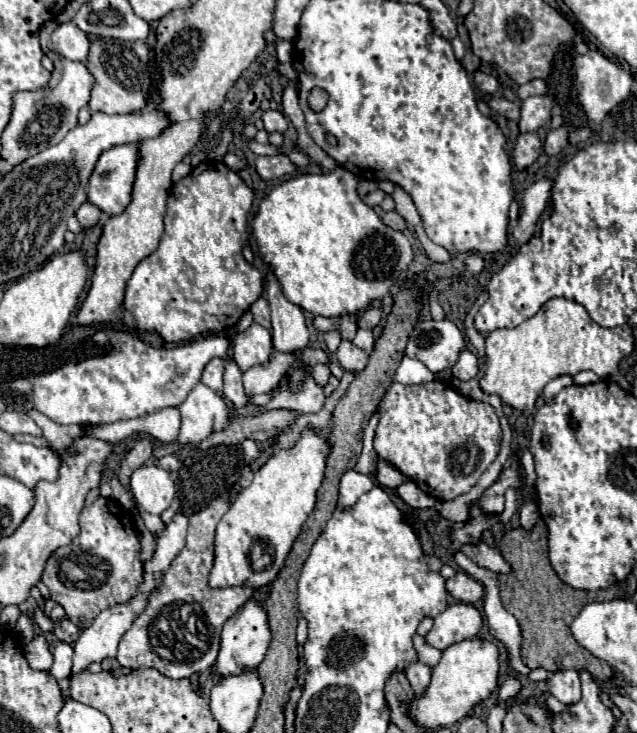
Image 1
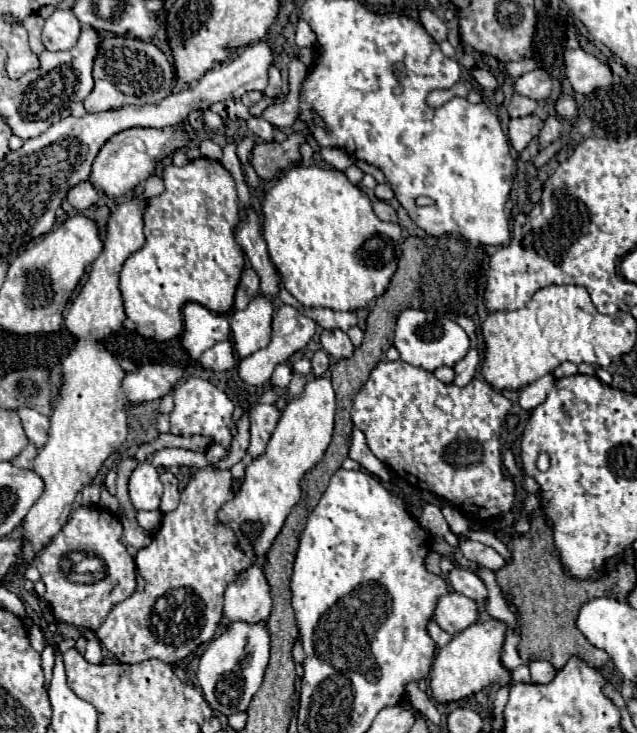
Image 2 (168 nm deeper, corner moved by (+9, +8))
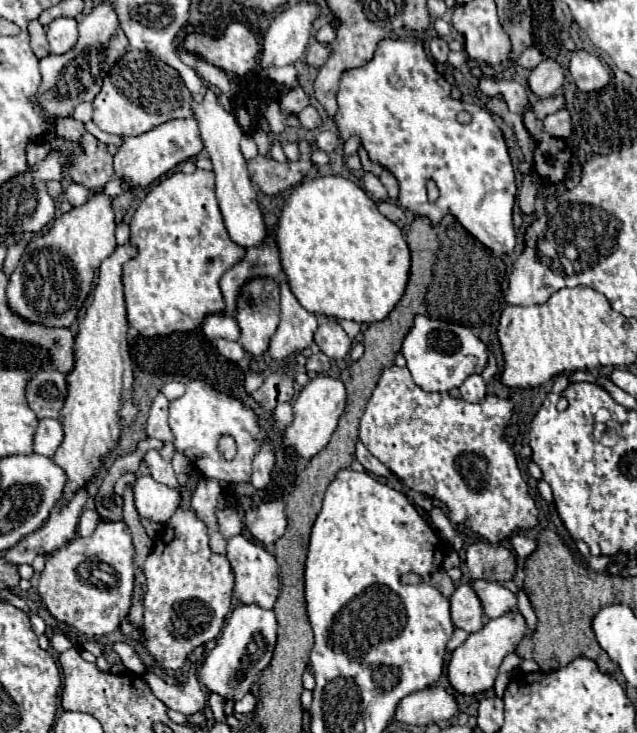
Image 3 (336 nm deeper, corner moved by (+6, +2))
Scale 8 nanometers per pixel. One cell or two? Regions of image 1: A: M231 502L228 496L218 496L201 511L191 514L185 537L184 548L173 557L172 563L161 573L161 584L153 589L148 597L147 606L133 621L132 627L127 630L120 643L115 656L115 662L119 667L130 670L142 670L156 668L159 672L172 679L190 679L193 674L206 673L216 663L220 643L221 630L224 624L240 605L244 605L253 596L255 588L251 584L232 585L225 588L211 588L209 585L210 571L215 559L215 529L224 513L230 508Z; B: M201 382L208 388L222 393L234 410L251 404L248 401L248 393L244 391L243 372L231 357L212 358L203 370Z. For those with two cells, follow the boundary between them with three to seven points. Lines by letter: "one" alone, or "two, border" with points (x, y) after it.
A: one
B: two, border (225, 359), (222, 374), (222, 392)

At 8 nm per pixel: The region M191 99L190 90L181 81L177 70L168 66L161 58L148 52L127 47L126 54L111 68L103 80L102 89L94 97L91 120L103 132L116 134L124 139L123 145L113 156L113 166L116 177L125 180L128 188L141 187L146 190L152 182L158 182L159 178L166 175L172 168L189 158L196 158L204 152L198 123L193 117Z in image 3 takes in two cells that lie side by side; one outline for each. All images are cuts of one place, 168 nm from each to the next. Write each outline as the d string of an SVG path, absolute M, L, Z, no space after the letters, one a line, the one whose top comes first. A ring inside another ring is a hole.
M127 47L126 54L111 68L109 74L103 80L102 89L94 97L91 120L103 132L112 135L116 134L122 137L122 139L131 136L140 136L169 120L193 117L191 99L190 90L188 90L188 87L185 87L183 81L181 81L181 76L179 76L175 68L171 68L161 58L153 56L148 52Z
M195 117L169 120L145 134L123 139L123 145L113 156L113 166L116 177L125 180L126 186L131 189L141 187L146 190L152 182L158 182L159 178L172 168L204 152Z

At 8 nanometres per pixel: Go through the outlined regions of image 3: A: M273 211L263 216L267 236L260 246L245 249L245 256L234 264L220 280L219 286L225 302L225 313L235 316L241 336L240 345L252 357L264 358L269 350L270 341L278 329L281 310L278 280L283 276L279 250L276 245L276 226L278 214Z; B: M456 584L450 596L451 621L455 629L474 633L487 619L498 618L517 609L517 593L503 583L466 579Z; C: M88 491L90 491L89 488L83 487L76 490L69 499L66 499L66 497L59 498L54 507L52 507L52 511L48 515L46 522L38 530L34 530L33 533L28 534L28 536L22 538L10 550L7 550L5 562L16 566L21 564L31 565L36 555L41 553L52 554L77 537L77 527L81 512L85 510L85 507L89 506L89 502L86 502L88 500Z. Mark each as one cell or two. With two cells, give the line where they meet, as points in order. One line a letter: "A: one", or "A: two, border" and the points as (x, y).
A: two, border (277, 280), (266, 275), (250, 277), (237, 291), (235, 315)
B: two, border (470, 579), (471, 586), (480, 600), (486, 619)
C: one

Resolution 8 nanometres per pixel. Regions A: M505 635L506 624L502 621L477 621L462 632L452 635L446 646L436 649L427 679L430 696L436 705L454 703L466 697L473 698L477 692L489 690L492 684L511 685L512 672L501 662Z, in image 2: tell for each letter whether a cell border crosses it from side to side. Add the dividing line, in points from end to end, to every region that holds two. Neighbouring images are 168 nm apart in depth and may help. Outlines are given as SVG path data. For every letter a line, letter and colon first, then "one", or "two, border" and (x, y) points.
A: one

